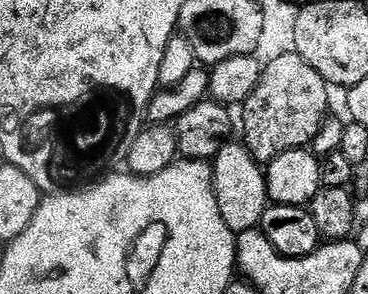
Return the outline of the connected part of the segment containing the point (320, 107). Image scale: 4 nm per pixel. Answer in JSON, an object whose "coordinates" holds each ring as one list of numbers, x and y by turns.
{"coordinates":[[288,50,263,65,260,81,242,105,242,143,258,162,267,162,295,148,308,148,320,132,328,112,328,81,294,50]]}

